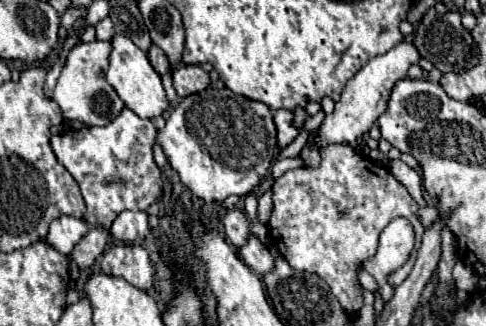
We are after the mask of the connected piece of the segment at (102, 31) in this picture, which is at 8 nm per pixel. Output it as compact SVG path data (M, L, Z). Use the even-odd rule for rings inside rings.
M106 17L96 25L96 39L98 41L110 41L114 37L114 25L112 21Z

